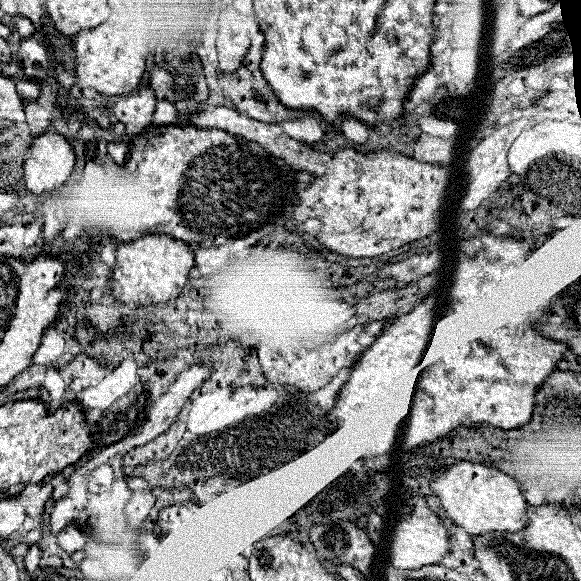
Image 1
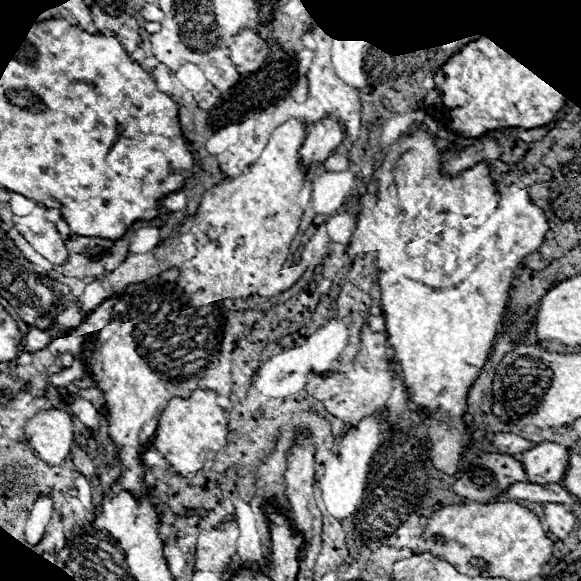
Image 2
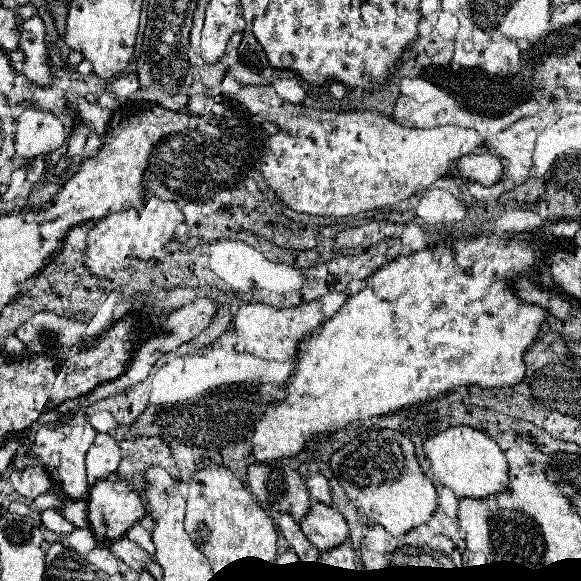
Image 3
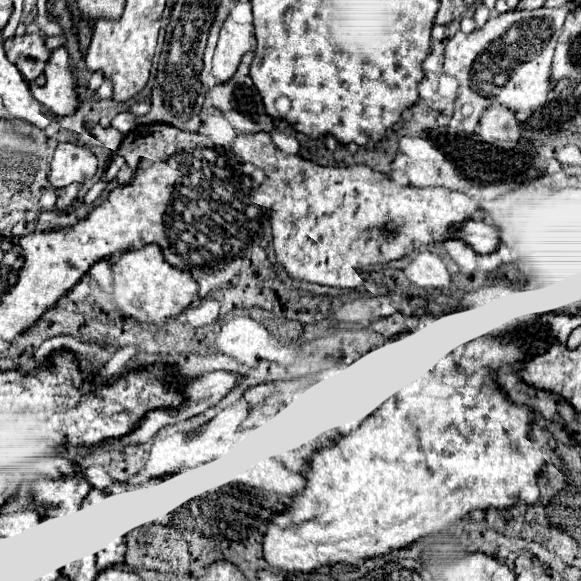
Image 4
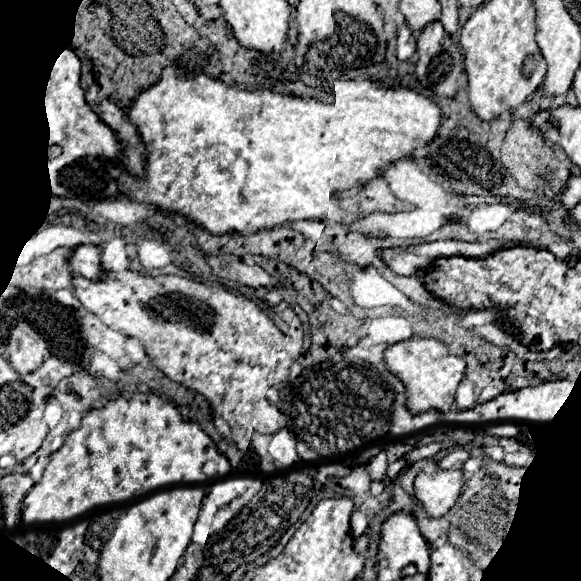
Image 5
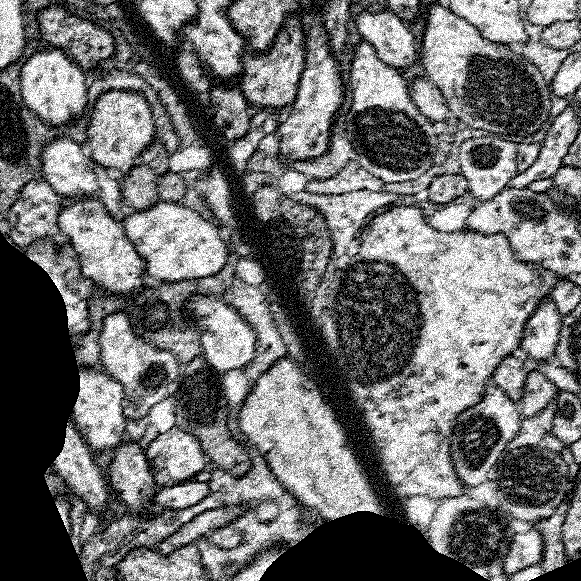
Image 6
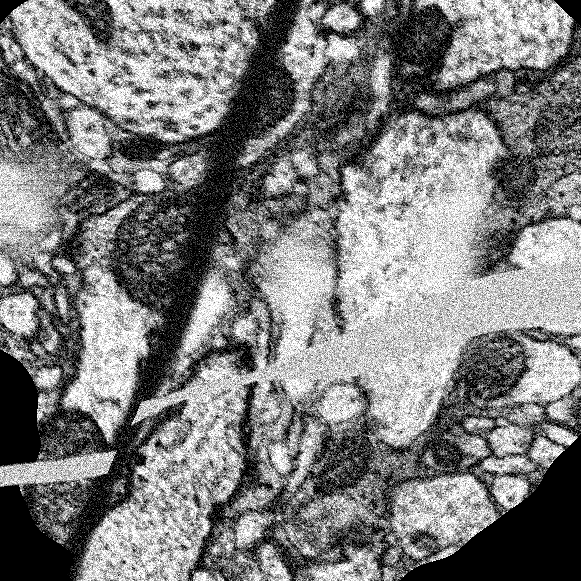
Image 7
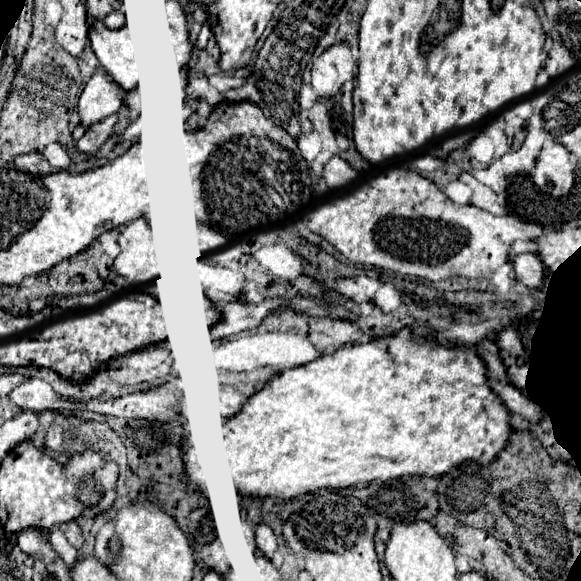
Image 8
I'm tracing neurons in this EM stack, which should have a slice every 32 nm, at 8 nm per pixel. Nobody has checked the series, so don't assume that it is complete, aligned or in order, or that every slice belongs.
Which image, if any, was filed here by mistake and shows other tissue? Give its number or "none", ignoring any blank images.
6

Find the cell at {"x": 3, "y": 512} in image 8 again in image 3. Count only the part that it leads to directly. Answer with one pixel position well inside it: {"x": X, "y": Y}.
{"x": 114, "y": 507}

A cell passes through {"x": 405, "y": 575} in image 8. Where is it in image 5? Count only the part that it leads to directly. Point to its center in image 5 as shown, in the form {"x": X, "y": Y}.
{"x": 252, "y": 4}

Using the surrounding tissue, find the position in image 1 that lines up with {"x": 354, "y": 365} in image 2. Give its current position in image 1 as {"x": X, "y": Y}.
{"x": 311, "y": 348}

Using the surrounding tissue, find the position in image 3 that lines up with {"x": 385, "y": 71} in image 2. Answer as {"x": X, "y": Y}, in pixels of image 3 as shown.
{"x": 567, "y": 178}

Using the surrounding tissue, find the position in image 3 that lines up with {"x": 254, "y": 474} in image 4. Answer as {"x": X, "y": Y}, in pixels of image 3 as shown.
{"x": 241, "y": 376}

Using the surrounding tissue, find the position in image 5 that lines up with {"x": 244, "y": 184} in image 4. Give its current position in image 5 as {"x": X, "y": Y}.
{"x": 284, "y": 393}

